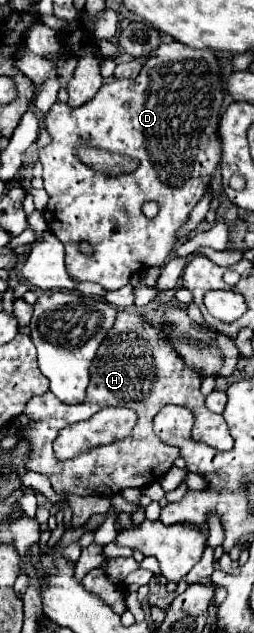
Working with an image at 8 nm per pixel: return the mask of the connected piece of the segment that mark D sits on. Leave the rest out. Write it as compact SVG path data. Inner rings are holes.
M173 39L171 43L157 47L137 79L115 79L105 83L99 93L81 107L69 107L67 103L57 101L49 109L45 125L51 143L39 149L45 191L49 193L49 205L43 215L49 229L65 245L65 265L71 279L77 283L93 281L107 291L115 291L125 287L135 271L163 265L167 255L175 249L177 231L187 223L189 213L207 193L213 173L219 169L223 157L219 137L219 111L223 99L225 89L221 79L221 59L217 53L213 49L193 49ZM81 145L139 159L139 167L119 175L95 171L77 157L77 147ZM147 201L159 203L159 213L153 219L147 219L141 211ZM79 241L89 241L93 245L91 257L79 253Z

